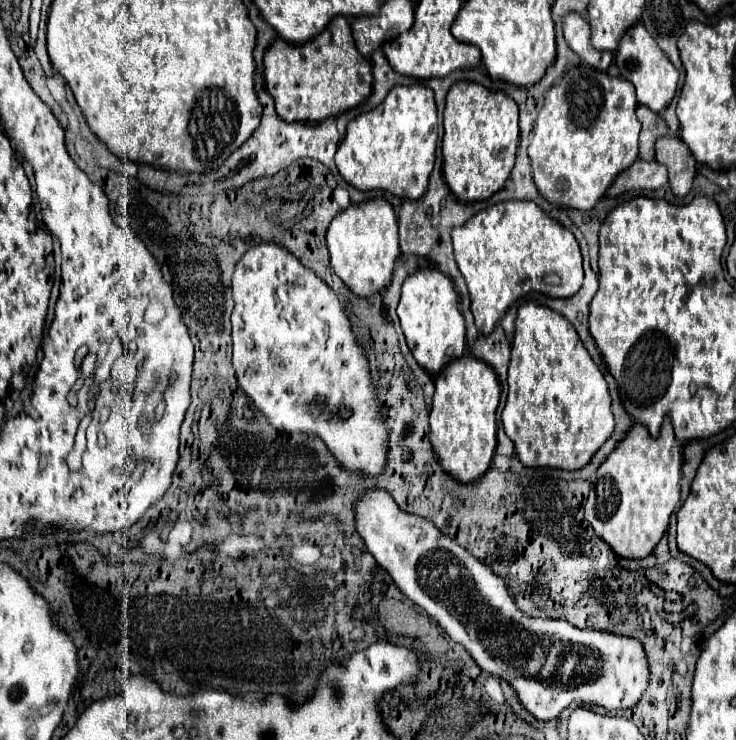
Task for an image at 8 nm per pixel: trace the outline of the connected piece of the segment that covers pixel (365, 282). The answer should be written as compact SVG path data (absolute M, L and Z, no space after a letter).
M370 199L360 205L350 205L340 211L326 233L326 245L330 251L330 265L334 273L346 283L346 287L358 297L370 297L382 291L390 279L400 255L398 247L398 219L392 205L382 199Z

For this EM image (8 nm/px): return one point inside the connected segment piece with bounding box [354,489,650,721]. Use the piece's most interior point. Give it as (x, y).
(551, 664)

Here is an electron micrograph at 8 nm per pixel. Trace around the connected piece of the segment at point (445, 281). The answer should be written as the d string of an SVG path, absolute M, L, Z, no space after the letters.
M436 267L418 269L406 277L398 303L398 317L414 359L428 373L436 375L446 363L464 355L466 333L464 317L458 307L458 293L454 291L450 277L446 277Z

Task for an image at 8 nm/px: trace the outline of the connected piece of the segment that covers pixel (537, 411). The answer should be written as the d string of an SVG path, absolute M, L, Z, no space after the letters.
M530 301L518 309L514 327L516 331L508 369L510 391L506 407L502 411L504 431L514 443L518 459L526 467L552 467L564 471L582 469L614 429L608 383L602 371L592 361L586 347L582 345L576 329L560 313L554 313L552 309Z

